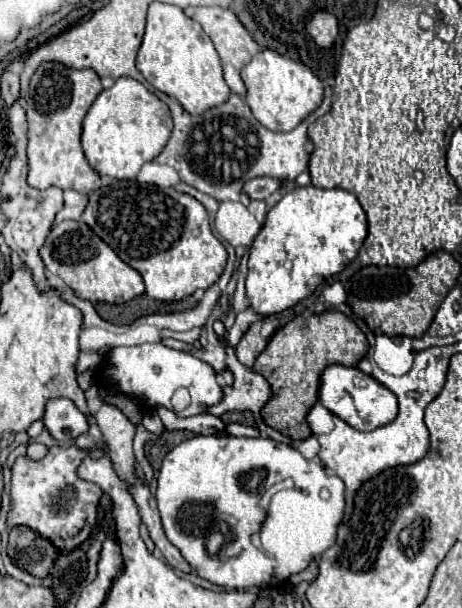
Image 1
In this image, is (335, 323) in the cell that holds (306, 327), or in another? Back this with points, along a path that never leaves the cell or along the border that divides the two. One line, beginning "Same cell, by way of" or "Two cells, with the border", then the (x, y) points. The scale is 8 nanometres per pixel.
Same cell, by way of (306, 332)

